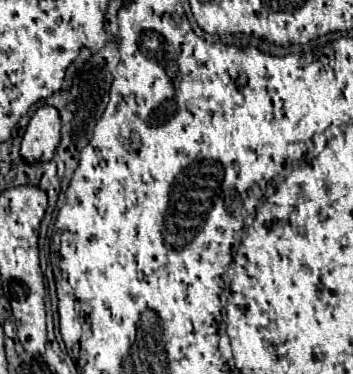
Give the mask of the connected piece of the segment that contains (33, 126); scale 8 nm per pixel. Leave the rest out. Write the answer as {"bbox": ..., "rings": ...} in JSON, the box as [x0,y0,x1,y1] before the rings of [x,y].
{"bbox":[20,105,60,165],"rings":[[[44,105],[32,115],[24,131],[20,155],[30,165],[38,161],[50,161],[54,157],[58,143],[60,143],[60,115],[54,107]]]}

